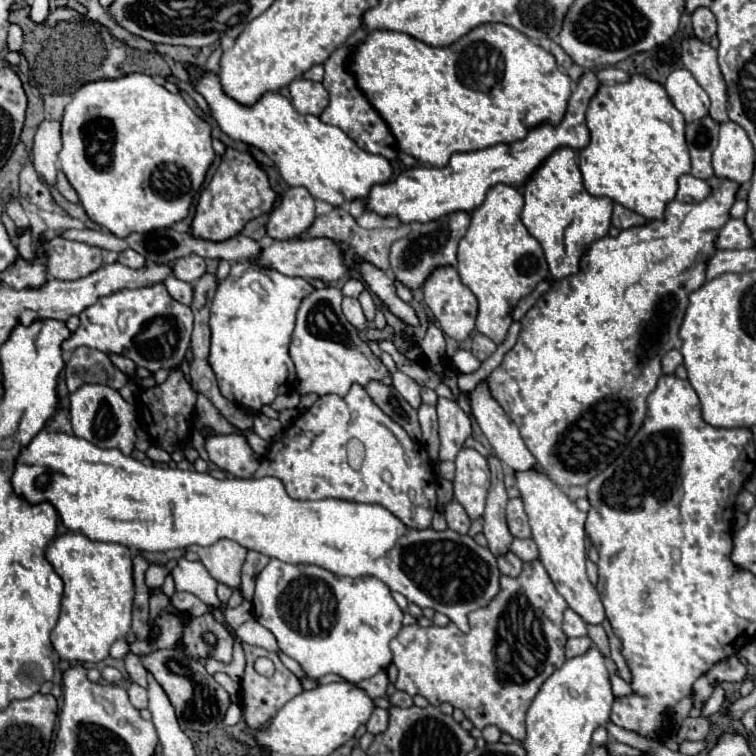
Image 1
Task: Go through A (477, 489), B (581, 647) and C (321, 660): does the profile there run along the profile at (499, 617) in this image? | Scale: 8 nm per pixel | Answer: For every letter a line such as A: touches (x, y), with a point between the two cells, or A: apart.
A: apart
B: touches (564, 648)
C: touches (390, 642)

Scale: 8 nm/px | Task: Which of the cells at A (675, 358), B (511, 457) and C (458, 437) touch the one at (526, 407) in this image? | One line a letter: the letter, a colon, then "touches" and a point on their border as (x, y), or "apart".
A: touches (664, 355)
B: touches (513, 422)
C: apart

